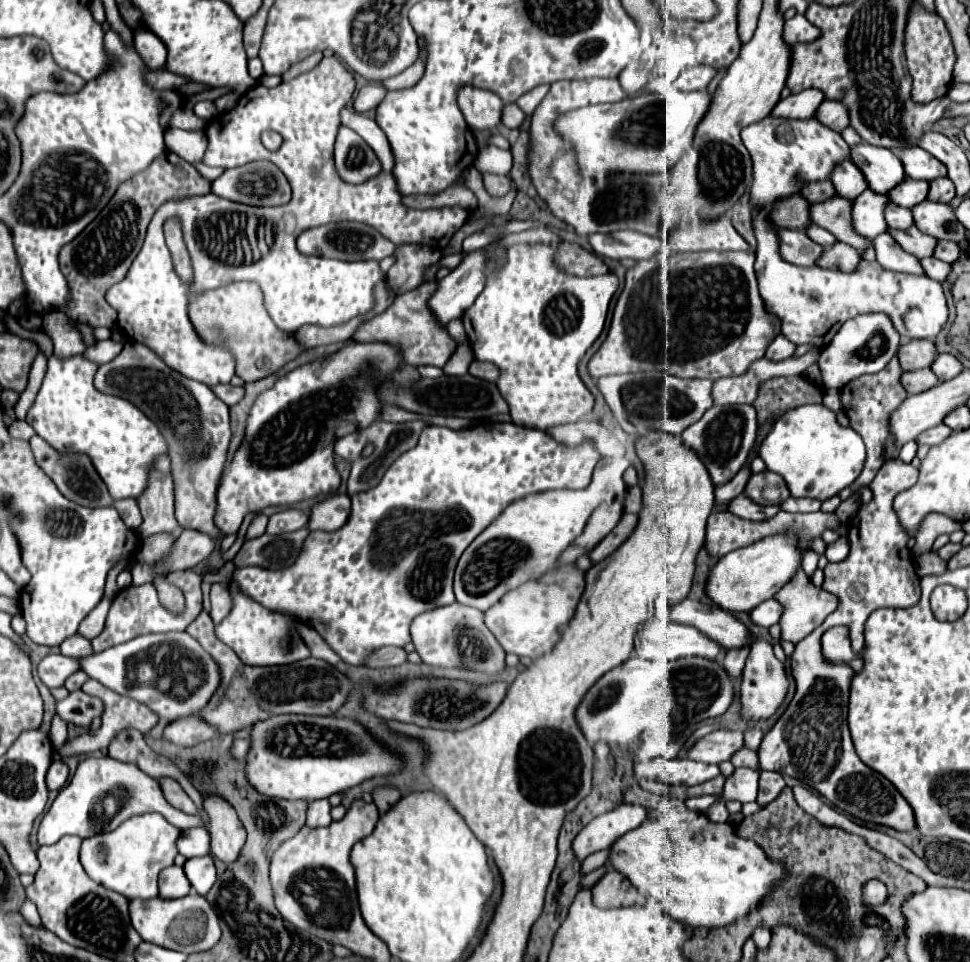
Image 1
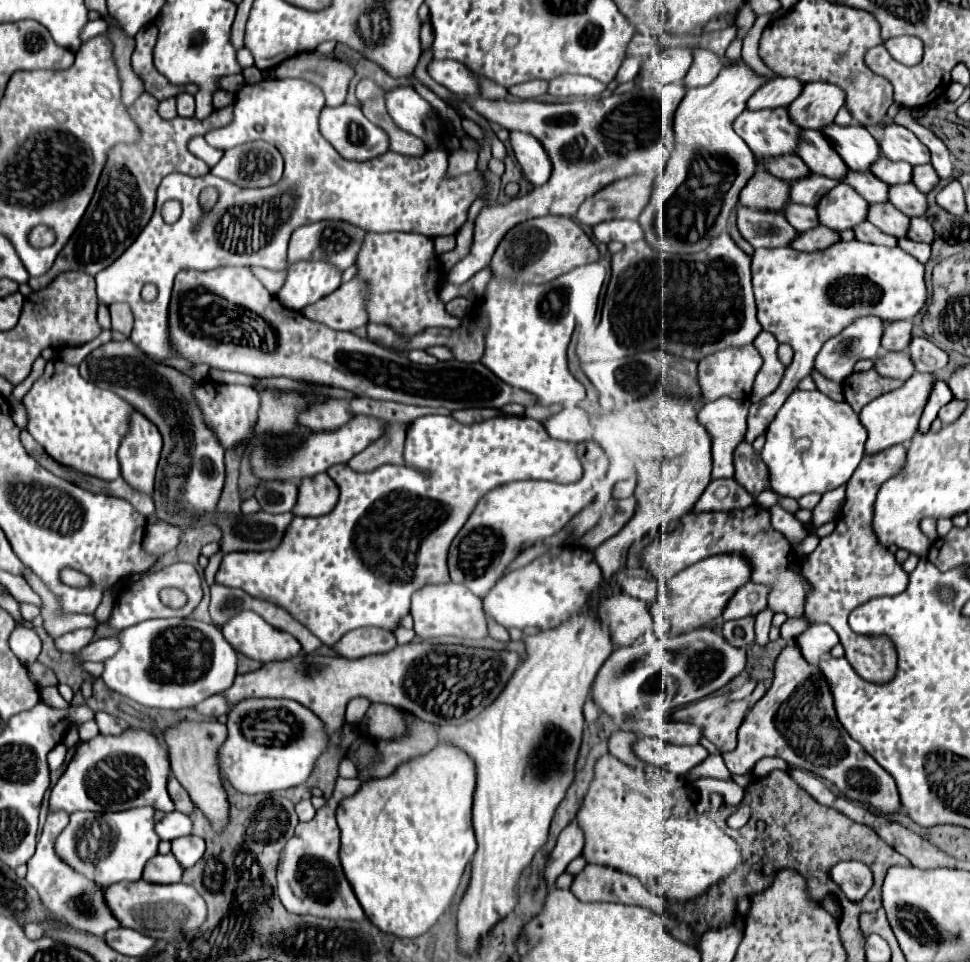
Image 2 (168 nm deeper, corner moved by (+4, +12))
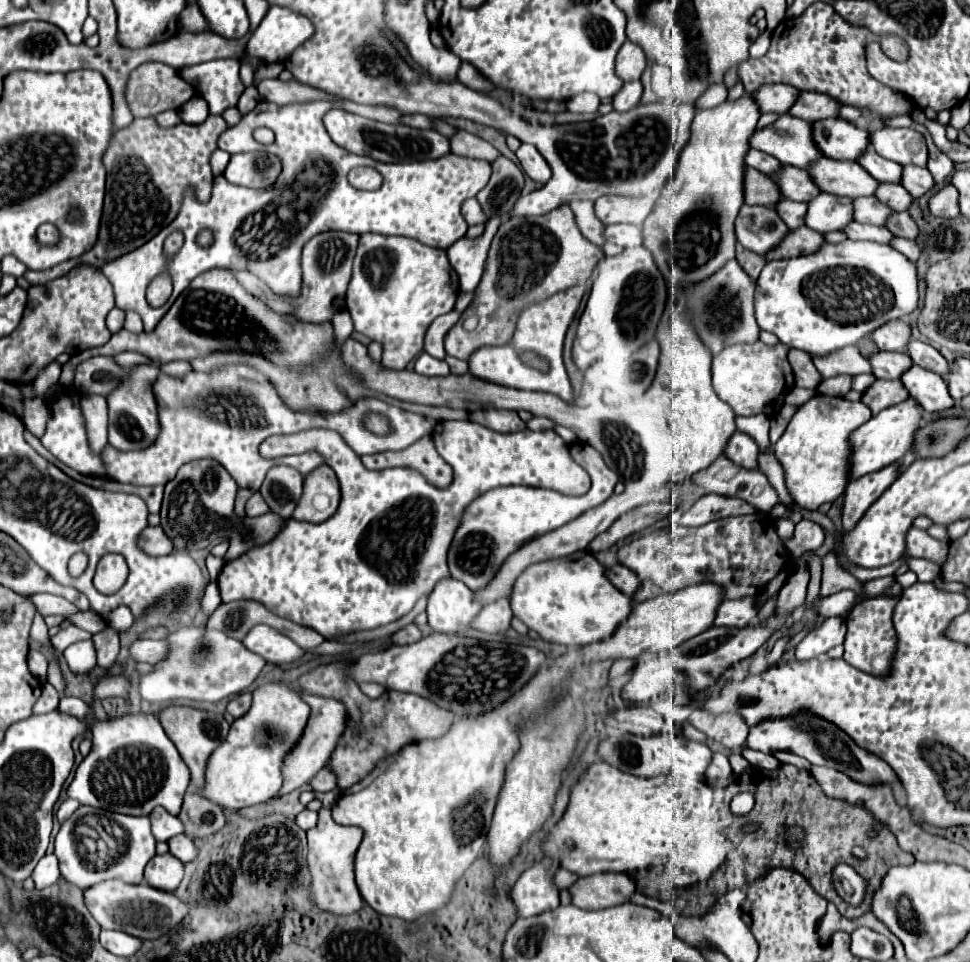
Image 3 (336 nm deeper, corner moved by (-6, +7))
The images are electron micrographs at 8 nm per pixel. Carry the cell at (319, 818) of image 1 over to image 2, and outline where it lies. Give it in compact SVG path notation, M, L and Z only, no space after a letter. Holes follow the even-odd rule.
M304 799L304 801L300 801L300 803L296 805L296 813L298 813L298 819L300 819L300 821L310 821L310 819L314 817L316 809L312 807L310 799Z

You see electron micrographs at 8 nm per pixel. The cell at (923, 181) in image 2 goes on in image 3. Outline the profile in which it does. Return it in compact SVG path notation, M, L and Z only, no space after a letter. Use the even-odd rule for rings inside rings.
M904 166L904 174L902 174L902 182L900 182L914 198L924 196L928 190L934 188L934 178L926 168L920 166Z

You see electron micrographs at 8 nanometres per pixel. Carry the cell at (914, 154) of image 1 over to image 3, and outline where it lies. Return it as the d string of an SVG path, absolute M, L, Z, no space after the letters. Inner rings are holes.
M884 126L870 134L870 142L882 158L898 162L902 166L908 166L908 164L926 166L928 162L926 140L914 128Z

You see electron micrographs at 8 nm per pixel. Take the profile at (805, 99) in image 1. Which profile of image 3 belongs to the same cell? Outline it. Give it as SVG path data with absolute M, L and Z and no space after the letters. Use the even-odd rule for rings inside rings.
M766 84L754 92L754 100L756 100L762 114L774 112L774 114L782 116L798 100L798 94L800 94L800 90L794 90L794 86Z

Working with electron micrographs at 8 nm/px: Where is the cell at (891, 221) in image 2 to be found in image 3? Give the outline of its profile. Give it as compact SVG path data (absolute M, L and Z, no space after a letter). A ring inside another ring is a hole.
M856 198L854 200L854 220L872 226L886 226L886 218L890 218L890 206L882 206L878 198Z

